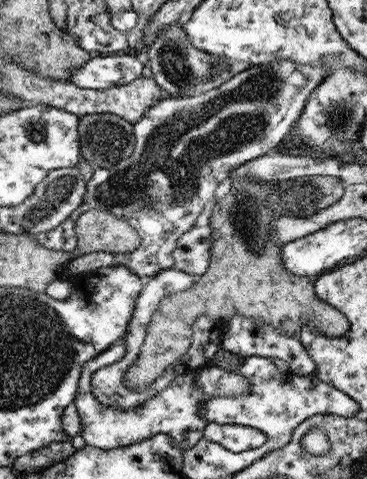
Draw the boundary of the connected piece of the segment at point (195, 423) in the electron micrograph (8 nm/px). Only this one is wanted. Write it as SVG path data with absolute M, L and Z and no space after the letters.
M124 335L96 360L90 361L83 366L79 377L79 391L73 402L76 409L78 409L80 423L82 423L80 437L83 437L88 445L105 450L140 443L156 434L169 435L170 439L178 445L178 449L187 450L196 445L198 440L202 438L204 427L208 424L208 421L204 419L203 405L207 399L212 399L212 397L197 391L193 386L192 383L198 379L198 371L184 373L182 376L175 377L155 397L134 406L134 408L120 410L120 408L102 404L95 399L92 394L92 373L120 362L124 358L125 352Z

